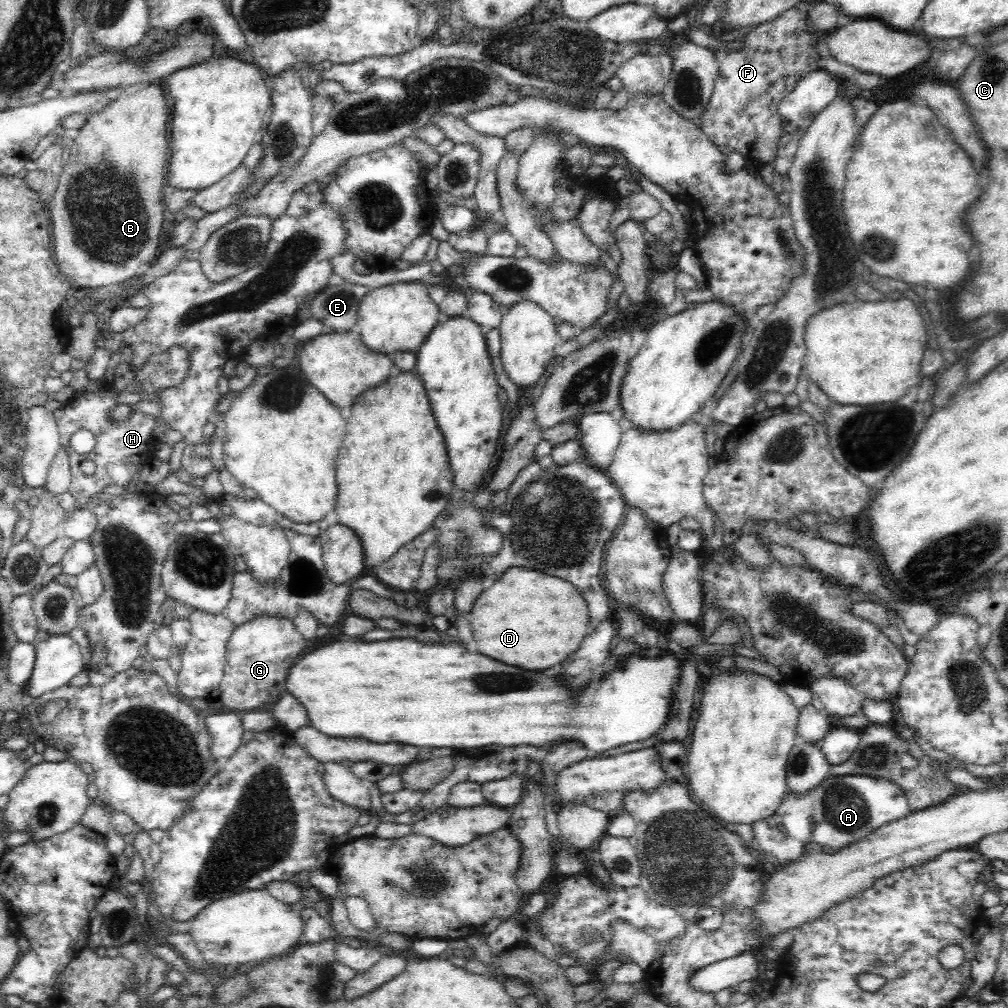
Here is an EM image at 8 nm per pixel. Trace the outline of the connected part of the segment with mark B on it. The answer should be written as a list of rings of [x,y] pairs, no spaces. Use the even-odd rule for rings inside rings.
[[[150,86],[129,96],[122,92],[115,102],[104,112],[90,115],[87,118],[86,124],[79,130],[79,136],[75,140],[74,145],[70,148],[70,161],[63,166],[60,174],[60,182],[56,188],[56,194],[52,198],[52,202],[47,205],[49,217],[51,220],[51,238],[52,238],[52,253],[55,259],[58,270],[66,276],[73,287],[76,289],[91,288],[107,286],[112,284],[122,284],[137,277],[141,271],[146,270],[160,252],[160,236],[162,236],[163,214],[166,206],[163,201],[163,188],[166,185],[166,176],[169,162],[166,161],[168,156],[168,148],[170,148],[170,138],[166,136],[166,120],[168,120],[168,108],[166,107],[166,96],[162,86]]]

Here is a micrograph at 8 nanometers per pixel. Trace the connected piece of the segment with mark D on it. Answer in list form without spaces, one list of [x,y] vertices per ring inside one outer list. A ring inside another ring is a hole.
[[[523,567],[510,568],[504,572],[492,588],[480,594],[466,618],[474,630],[474,640],[480,648],[480,654],[498,660],[502,664],[512,664],[516,668],[532,672],[548,670],[558,662],[562,662],[564,656],[580,648],[582,638],[588,634],[588,630],[591,630],[588,628],[590,622],[586,601],[572,584]]]

